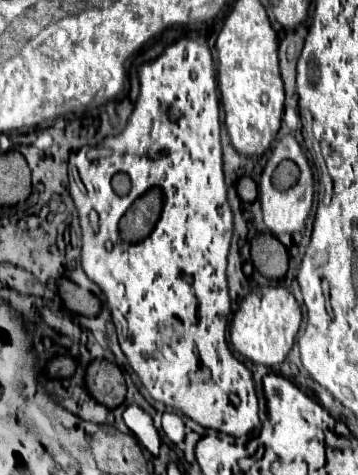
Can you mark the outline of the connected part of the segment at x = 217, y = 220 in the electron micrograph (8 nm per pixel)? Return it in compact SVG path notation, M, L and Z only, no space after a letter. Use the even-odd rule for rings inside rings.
M200 36L198 40L183 37L168 46L160 58L143 64L138 76L140 93L126 128L118 136L104 138L98 146L88 148L80 168L74 168L74 162L70 166L70 194L76 202L92 200L88 194L94 194L94 210L98 212L100 232L94 244L88 244L88 240L82 244L82 270L102 290L104 306L112 312L120 348L150 396L180 410L204 428L240 438L248 432L258 432L262 422L258 418L258 398L252 374L232 356L226 342L226 324L230 316L226 258L232 240L232 210L222 174L220 106L214 58L204 37ZM72 172L80 172L84 186L88 186L88 194L76 186ZM116 172L132 174L134 180L132 190L124 198L112 194L110 188L110 178ZM150 188L158 188L162 192L162 212L158 223L148 240L140 244L120 242L118 220L124 214L124 208ZM104 240L114 242L112 252L106 252Z

